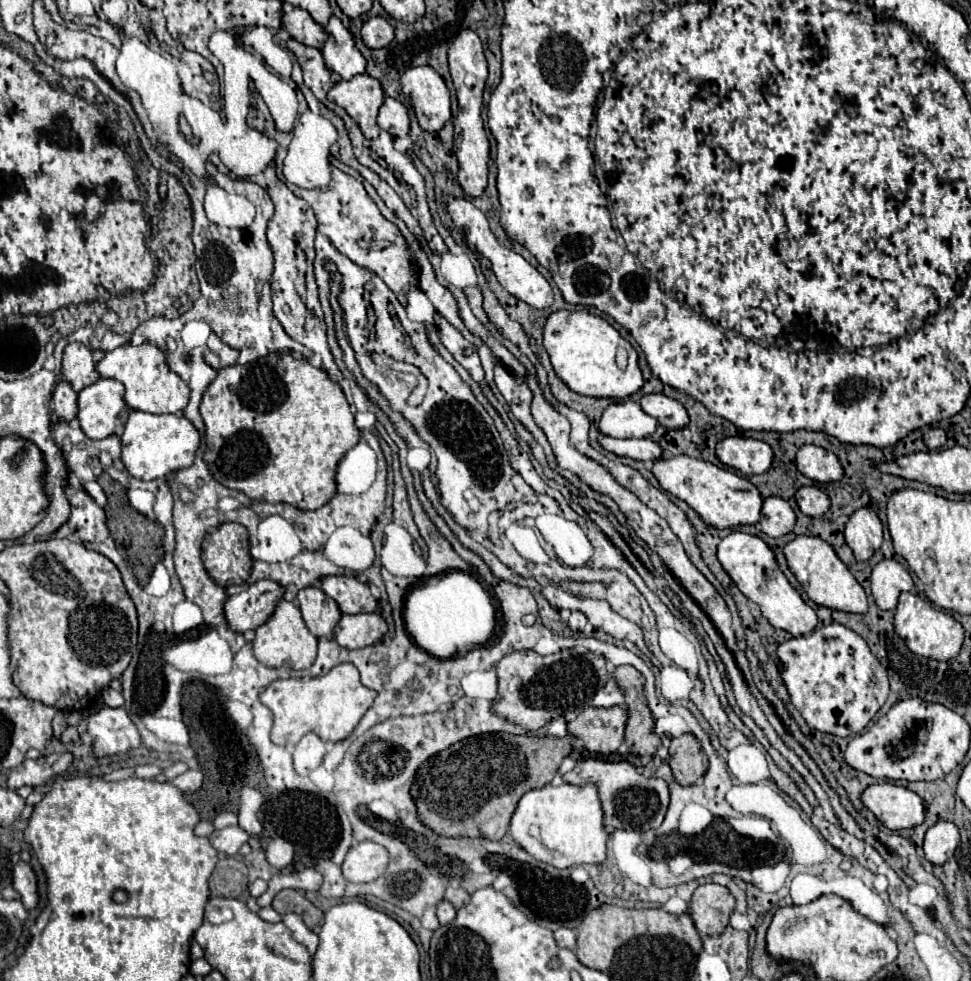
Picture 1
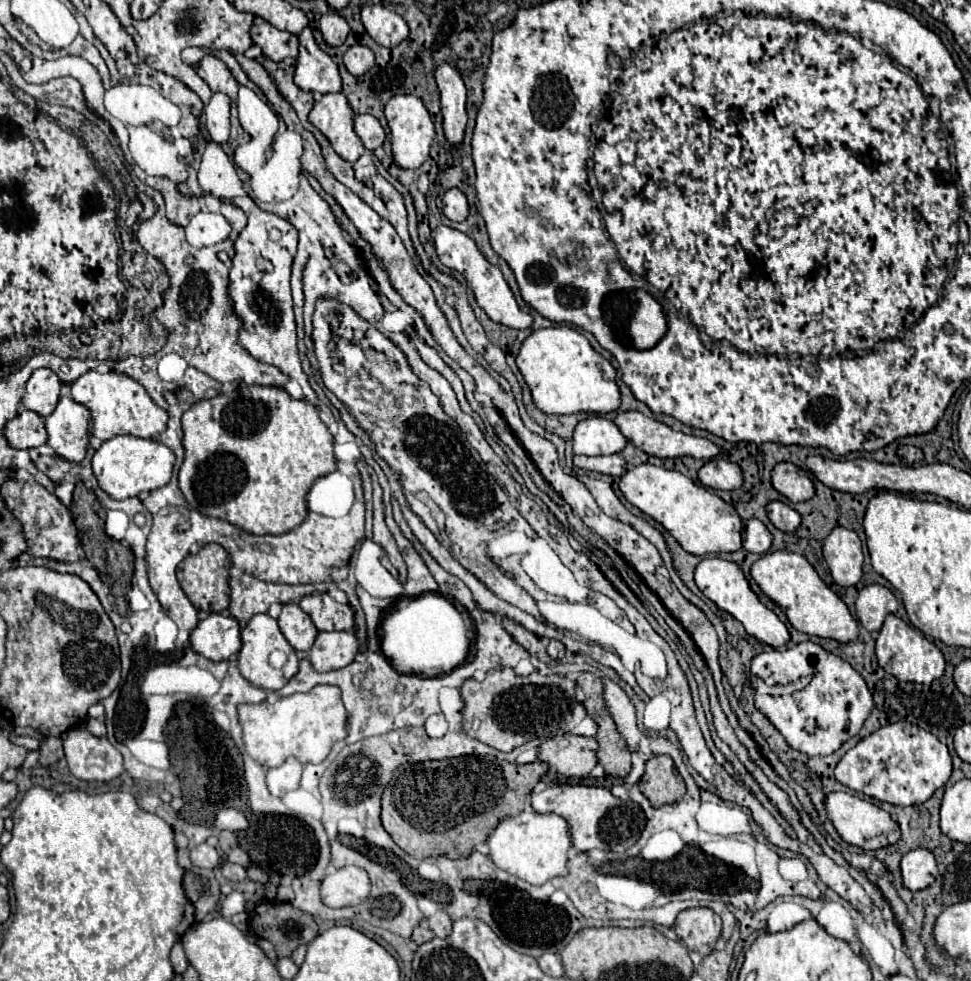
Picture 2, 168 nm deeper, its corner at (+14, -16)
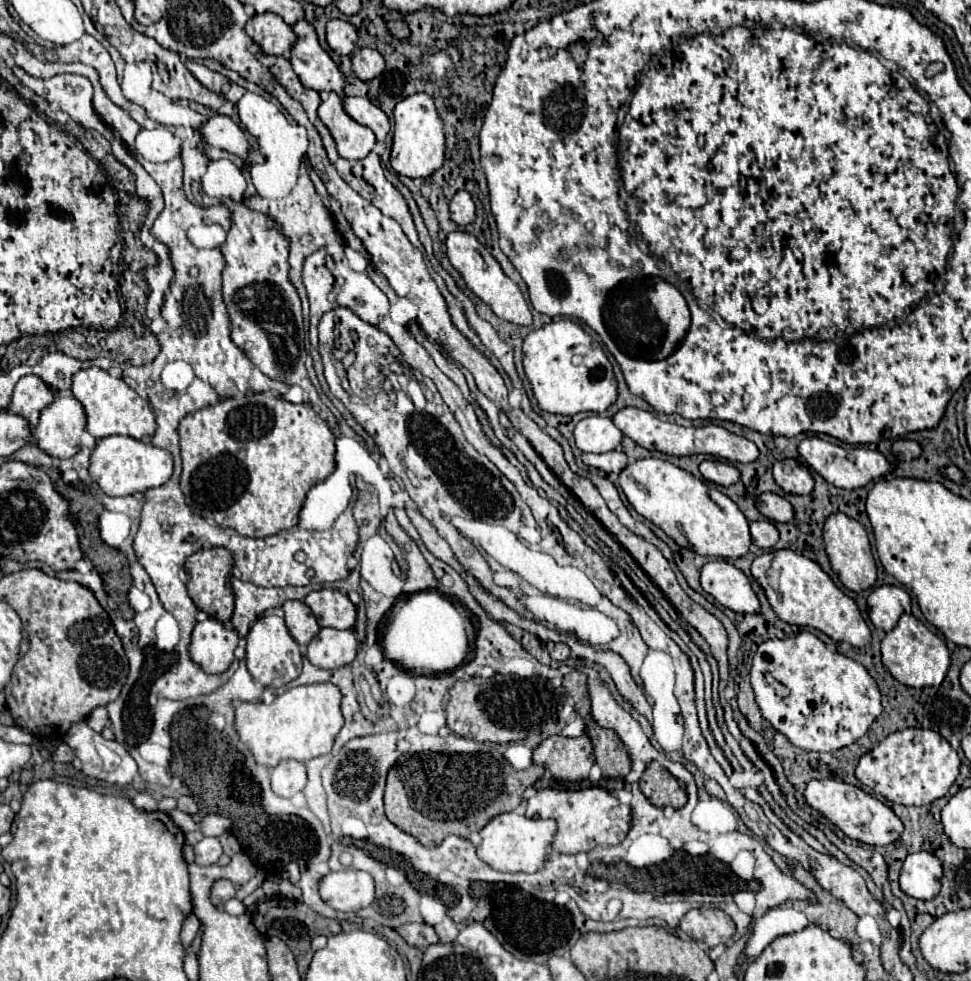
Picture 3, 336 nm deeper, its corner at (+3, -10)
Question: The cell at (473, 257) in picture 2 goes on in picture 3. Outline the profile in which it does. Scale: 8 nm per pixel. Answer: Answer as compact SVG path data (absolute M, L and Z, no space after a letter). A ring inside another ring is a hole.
M455 230L447 236L447 258L453 264L453 268L463 276L467 288L479 298L483 300L501 320L513 322L513 324L521 324L521 326L531 326L533 318L531 318L531 310L519 290L519 286L507 278L499 266L499 262L477 242L475 236Z

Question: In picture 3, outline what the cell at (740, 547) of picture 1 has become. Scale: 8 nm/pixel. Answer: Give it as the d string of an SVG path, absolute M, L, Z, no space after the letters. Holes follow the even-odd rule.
M711 560L701 568L701 588L733 612L759 612L759 600L747 576L725 560Z

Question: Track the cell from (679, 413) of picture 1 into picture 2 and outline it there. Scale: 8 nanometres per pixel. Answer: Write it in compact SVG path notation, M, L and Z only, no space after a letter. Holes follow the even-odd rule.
M620 412L616 416L616 426L620 428L620 432L634 444L638 446L640 450L644 450L646 454L652 454L652 456L658 456L658 458L676 458L676 456L694 456L694 458L704 458L704 460L710 460L714 456L718 456L722 450L712 444L710 440L706 438L696 438L696 436L688 436L684 432L676 432L672 430L670 426L666 426L664 422L658 422L654 418L648 418L644 416L642 412Z

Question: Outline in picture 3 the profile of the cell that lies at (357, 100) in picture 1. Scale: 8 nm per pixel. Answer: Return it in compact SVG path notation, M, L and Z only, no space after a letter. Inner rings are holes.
M331 92L329 98L323 100L319 106L319 118L331 132L341 158L361 160L373 150L375 134L367 126L353 122L353 118L345 114L341 106L341 96Z

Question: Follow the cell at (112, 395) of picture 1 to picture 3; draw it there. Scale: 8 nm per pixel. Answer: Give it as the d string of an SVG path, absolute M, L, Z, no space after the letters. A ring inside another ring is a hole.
M57 396L41 410L33 438L45 454L71 458L79 452L79 436L85 430L85 410L73 396Z

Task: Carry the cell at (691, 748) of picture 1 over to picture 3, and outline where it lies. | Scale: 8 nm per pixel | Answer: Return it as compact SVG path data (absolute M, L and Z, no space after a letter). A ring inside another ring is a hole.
M651 762L645 768L645 772L639 780L639 790L657 808L663 808L663 806L683 808L687 802L683 782L669 778L669 774L665 774L665 770L661 770L661 766L657 762Z

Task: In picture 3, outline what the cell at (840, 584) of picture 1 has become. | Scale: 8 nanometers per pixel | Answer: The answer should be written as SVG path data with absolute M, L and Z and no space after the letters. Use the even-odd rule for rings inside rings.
M793 550L765 552L753 560L751 574L765 590L773 612L783 622L817 628L835 642L847 642L853 648L863 648L871 642L871 630L861 618L857 604L843 594L813 560L795 554Z

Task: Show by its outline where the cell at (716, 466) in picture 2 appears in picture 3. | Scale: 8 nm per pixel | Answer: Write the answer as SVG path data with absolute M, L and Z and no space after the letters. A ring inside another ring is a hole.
M703 460L699 464L699 472L705 480L719 484L719 486L731 486L739 480L739 472L735 466L723 462L723 460Z

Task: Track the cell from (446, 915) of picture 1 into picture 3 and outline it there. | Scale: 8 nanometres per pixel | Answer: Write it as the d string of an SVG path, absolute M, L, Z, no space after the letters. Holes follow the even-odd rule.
M401 924L397 928L393 928L397 934L401 934L401 938L409 944L409 946L415 946L415 948L421 948L425 950L427 946L435 944L437 942L437 934L433 930L433 926L429 924Z

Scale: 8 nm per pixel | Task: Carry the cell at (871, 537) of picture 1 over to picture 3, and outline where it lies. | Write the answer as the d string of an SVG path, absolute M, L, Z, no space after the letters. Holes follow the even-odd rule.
M841 512L831 514L823 524L823 542L825 542L825 552L829 556L831 568L847 590L863 592L875 584L877 568L875 568L875 560L871 554L871 544L869 544L865 528L857 520L849 518L847 514L841 514Z

